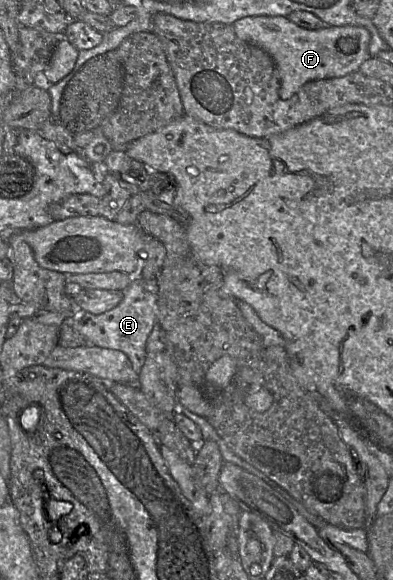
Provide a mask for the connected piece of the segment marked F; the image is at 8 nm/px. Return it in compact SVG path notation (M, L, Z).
M248 16L231 25L239 39L261 48L271 56L280 76L279 96L282 99L290 98L308 82L343 77L349 73L357 72L361 64L371 58L369 53L371 35L364 27L327 26L309 30L294 24L283 16Z

